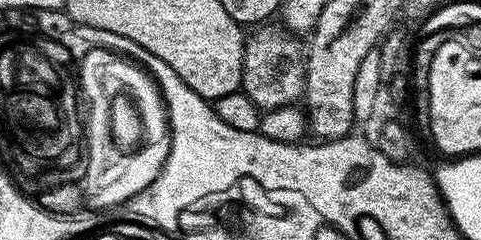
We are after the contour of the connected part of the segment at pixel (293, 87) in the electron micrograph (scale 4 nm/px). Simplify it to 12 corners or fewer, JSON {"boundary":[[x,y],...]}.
{"boundary":[[264,24],[244,43],[242,92],[261,112],[299,103],[305,47]]}

